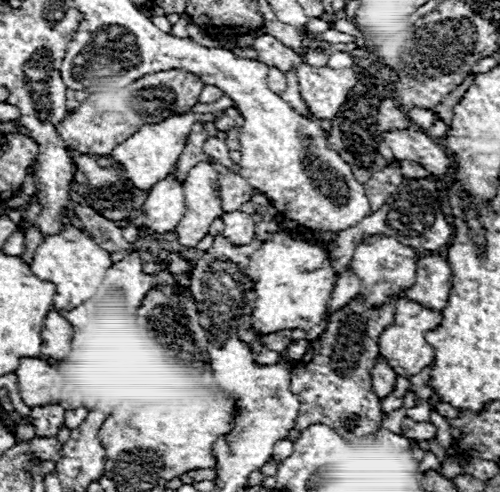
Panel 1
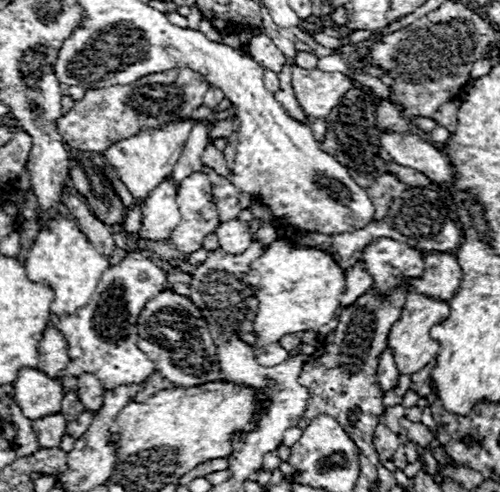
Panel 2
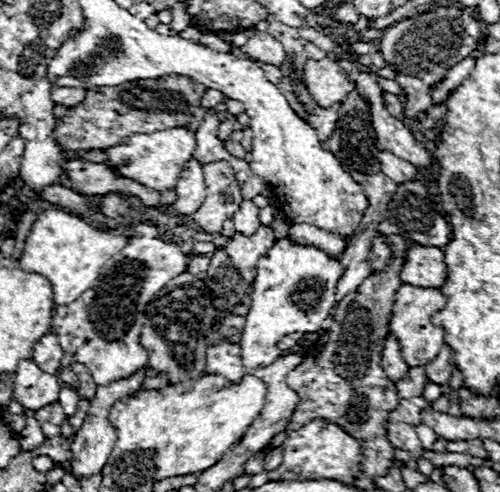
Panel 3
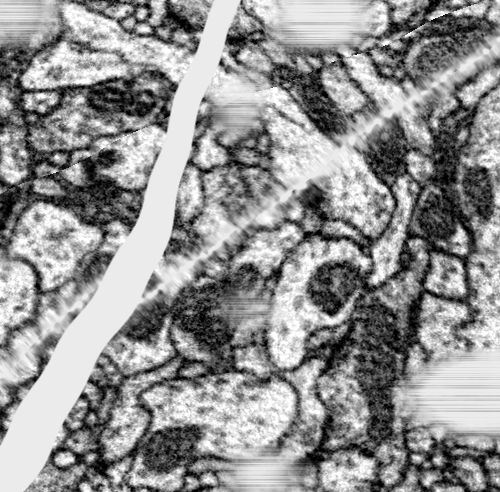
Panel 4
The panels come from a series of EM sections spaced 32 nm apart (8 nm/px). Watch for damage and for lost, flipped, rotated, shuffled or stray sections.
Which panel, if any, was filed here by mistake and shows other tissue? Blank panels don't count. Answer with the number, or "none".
none

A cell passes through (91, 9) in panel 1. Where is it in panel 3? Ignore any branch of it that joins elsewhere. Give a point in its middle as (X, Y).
(286, 151)

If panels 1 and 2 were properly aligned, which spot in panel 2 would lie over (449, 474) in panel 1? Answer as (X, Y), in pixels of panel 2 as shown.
(439, 482)

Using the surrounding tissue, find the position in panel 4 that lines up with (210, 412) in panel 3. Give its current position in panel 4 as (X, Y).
(246, 408)

